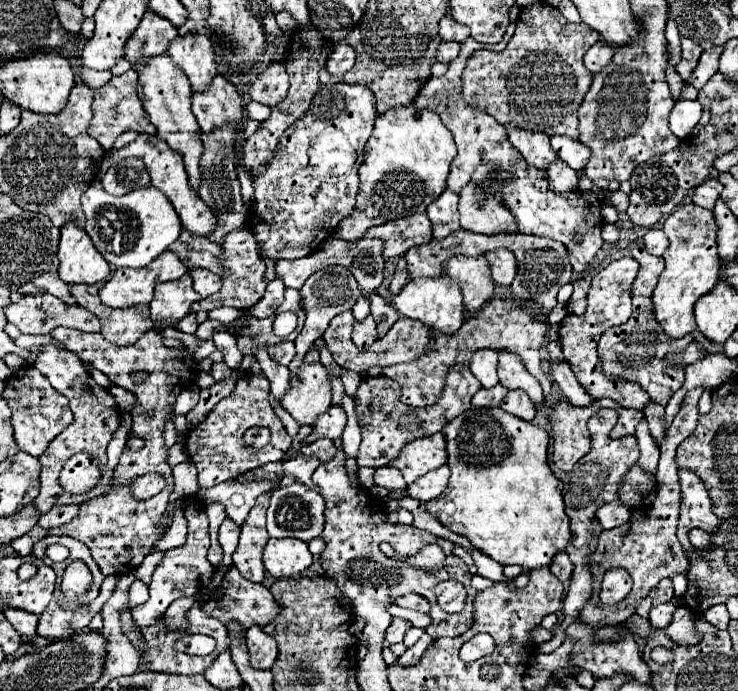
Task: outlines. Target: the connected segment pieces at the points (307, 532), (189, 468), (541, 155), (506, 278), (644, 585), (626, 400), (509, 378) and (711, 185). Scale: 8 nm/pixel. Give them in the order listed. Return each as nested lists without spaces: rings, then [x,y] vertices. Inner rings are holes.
[[[294,482],[292,486],[280,488],[272,492],[270,508],[266,512],[266,528],[272,538],[298,538],[304,542],[310,542],[312,538],[318,538],[324,530],[324,508],[326,502],[320,496],[320,492]]]
[[[182,462],[178,466],[172,468],[172,476],[174,476],[174,492],[172,492],[172,500],[182,498],[182,496],[194,496],[200,490],[198,484],[198,474],[196,474],[196,466],[192,462]]]
[[[506,126],[508,138],[514,144],[514,148],[520,150],[524,160],[532,168],[546,170],[550,164],[556,162],[556,152],[550,148],[550,138],[540,132],[530,132],[530,130],[520,130]]]
[[[498,248],[492,252],[484,254],[488,264],[490,264],[490,272],[492,272],[492,280],[496,284],[504,284],[510,286],[514,276],[516,276],[516,260],[514,254],[508,248]]]
[[[692,388],[682,406],[680,412],[676,414],[674,422],[668,428],[668,436],[666,442],[662,444],[664,448],[660,448],[660,462],[658,462],[658,480],[660,480],[660,490],[656,496],[654,506],[650,508],[646,520],[642,524],[622,524],[620,528],[612,528],[612,530],[604,530],[598,538],[598,546],[590,556],[590,568],[594,574],[594,594],[590,598],[590,602],[584,606],[584,610],[580,612],[578,620],[584,622],[590,628],[602,628],[608,622],[626,622],[634,612],[636,606],[640,604],[642,598],[646,598],[650,594],[650,590],[662,580],[662,578],[674,578],[676,574],[688,574],[690,568],[690,560],[686,556],[686,552],[682,550],[678,536],[676,536],[676,526],[678,526],[678,508],[680,508],[680,484],[678,484],[678,468],[674,462],[674,454],[676,448],[682,440],[686,440],[698,422],[698,412],[696,412],[696,404],[698,398],[702,396],[702,388]],[[610,568],[626,568],[630,570],[630,576],[634,580],[632,592],[614,606],[604,606],[598,600],[600,594],[600,584],[602,584],[602,576],[606,570]]]
[[[624,256],[620,260],[610,262],[604,270],[600,270],[592,278],[592,288],[588,292],[586,312],[582,316],[566,314],[560,322],[560,344],[564,348],[564,356],[570,364],[570,368],[574,370],[578,382],[584,384],[584,388],[592,394],[592,398],[596,398],[596,400],[598,398],[612,398],[622,408],[632,408],[632,410],[642,410],[644,404],[650,402],[648,392],[642,390],[638,384],[604,376],[600,372],[600,358],[596,354],[596,344],[598,344],[598,338],[608,328],[620,326],[630,318],[630,314],[632,314],[632,294],[630,294],[630,290],[632,290],[632,280],[638,274],[638,268],[640,268],[640,264],[630,256]]]
[[[500,352],[500,358],[498,358],[498,378],[500,378],[500,384],[510,388],[510,390],[516,390],[516,388],[524,390],[530,396],[530,400],[534,402],[536,408],[542,404],[542,400],[544,400],[542,386],[524,368],[522,360],[516,354]]]
[[[706,180],[704,184],[700,184],[696,190],[694,190],[694,196],[692,196],[692,202],[696,204],[696,206],[702,206],[702,208],[714,208],[714,204],[716,204],[716,200],[718,200],[718,196],[720,196],[720,192],[722,192],[722,184],[720,184],[720,180]]]

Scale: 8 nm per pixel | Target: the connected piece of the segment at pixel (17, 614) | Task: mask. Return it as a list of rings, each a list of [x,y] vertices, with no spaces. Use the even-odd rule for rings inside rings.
[[[4,608],[4,614],[6,614],[8,622],[20,632],[20,636],[24,636],[24,638],[34,638],[36,636],[36,624],[38,624],[36,614],[16,610],[16,608]]]

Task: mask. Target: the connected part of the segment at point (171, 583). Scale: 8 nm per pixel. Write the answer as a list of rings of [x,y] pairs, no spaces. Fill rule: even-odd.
[[[200,502],[184,504],[184,516],[188,520],[188,540],[184,546],[166,550],[162,562],[154,570],[148,602],[132,608],[132,618],[136,620],[138,626],[148,626],[148,624],[156,622],[156,618],[160,618],[166,612],[162,606],[168,606],[176,598],[194,596],[200,588],[204,586],[206,588],[214,576],[214,566],[206,558],[206,552],[210,546],[210,536],[208,536],[208,518],[204,512],[204,504],[200,504]]]

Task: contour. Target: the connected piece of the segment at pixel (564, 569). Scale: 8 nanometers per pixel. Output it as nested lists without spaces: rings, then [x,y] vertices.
[[[560,552],[552,564],[550,564],[550,570],[554,572],[554,576],[560,580],[560,582],[568,582],[570,576],[572,576],[572,562],[568,560],[568,554],[566,552]]]

